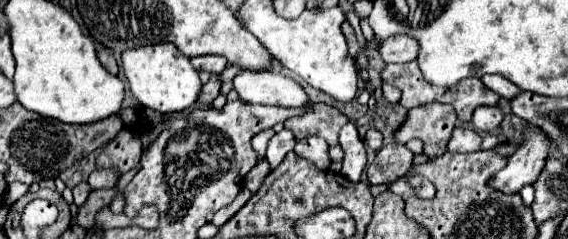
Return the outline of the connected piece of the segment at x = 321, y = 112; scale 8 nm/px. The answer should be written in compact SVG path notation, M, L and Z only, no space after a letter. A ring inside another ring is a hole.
M317 103L311 113L303 117L293 117L285 121L285 127L293 131L295 141L305 141L307 137L323 137L329 143L329 157L333 163L343 161L343 149L339 145L339 131L349 119L335 107Z

